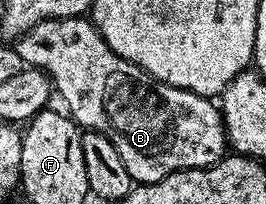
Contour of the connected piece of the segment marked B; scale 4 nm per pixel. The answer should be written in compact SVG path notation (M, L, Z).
M69 16L63 20L40 22L17 37L16 49L23 65L40 68L50 77L53 91L62 95L65 111L79 128L104 134L108 142L116 146L131 181L155 184L168 174L189 168L206 168L227 155L222 109L213 99L160 82L140 66L120 58L120 54L113 52L108 42L104 42L98 27L89 19Z

